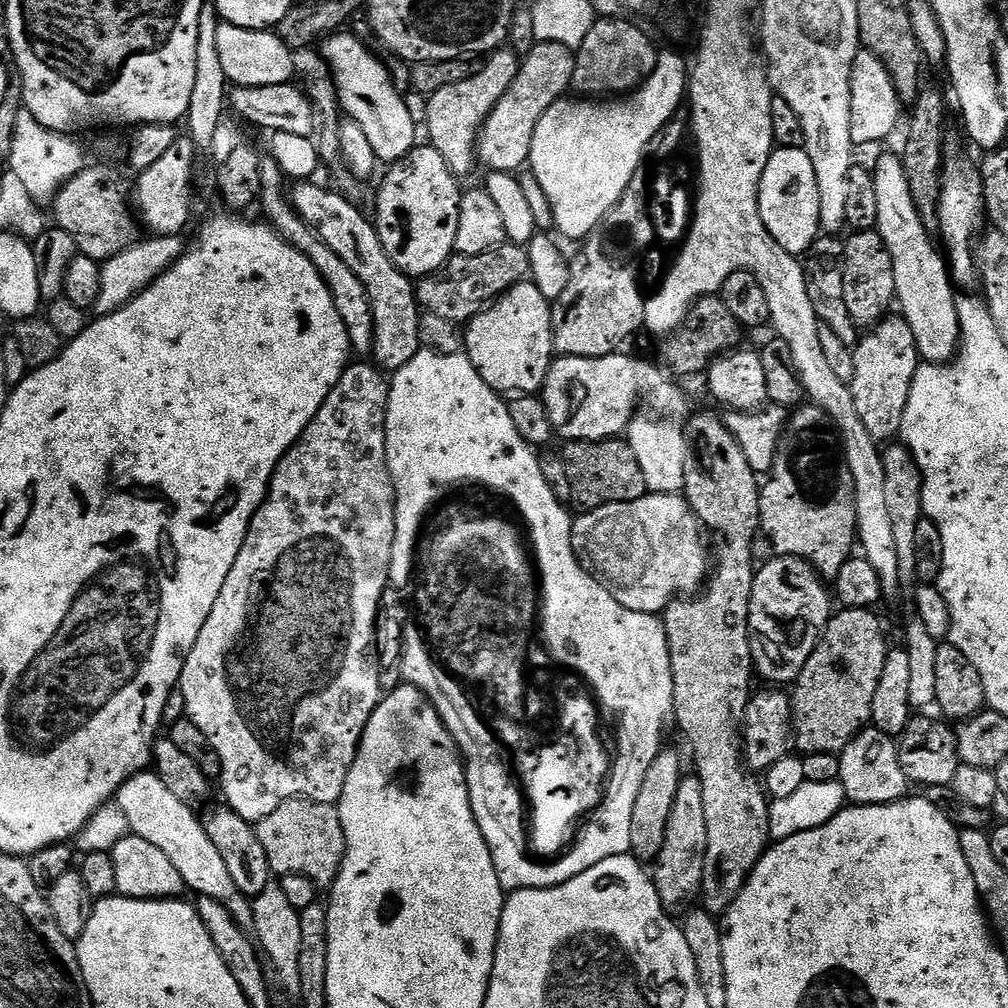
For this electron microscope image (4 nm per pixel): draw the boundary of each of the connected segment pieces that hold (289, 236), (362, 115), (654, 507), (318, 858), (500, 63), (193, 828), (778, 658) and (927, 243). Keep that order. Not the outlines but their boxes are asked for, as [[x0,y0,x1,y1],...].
[[258,158,374,357],[323,34,417,164],[572,492,710,614],[254,798,346,890],[427,46,521,178],[114,770,254,929],[750,555,834,685],[872,155,960,364]]

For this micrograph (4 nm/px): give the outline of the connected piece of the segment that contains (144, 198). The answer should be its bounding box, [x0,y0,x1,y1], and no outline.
[134,138,198,236]

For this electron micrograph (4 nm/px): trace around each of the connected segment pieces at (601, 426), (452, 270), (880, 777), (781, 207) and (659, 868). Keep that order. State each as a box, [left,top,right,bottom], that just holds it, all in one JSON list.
[[542,356,684,441],[415,242,530,326],[838,726,910,805],[758,148,821,258],[652,774,709,912]]

